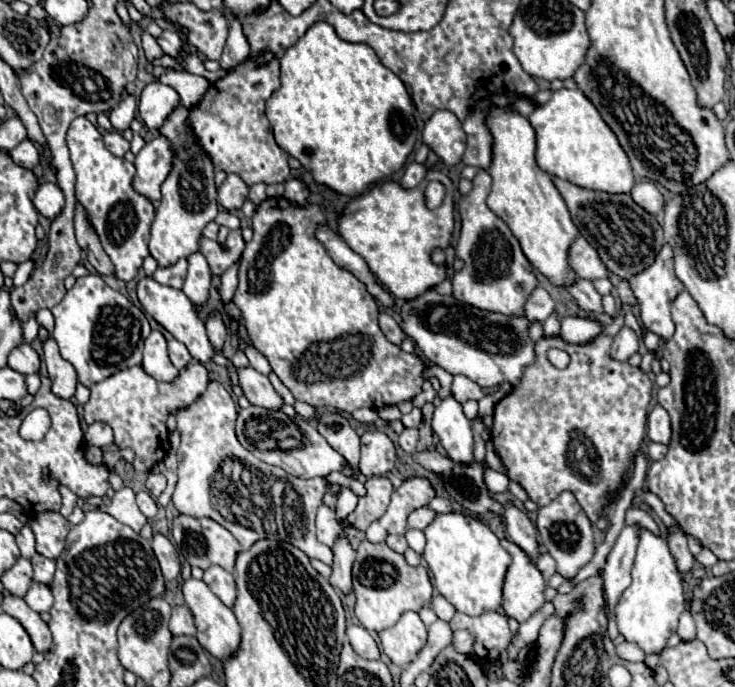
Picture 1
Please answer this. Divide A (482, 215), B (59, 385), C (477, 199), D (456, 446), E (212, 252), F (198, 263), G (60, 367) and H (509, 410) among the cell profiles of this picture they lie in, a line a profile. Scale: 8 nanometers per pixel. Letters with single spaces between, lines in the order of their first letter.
A C
B G
D
E
F
H

